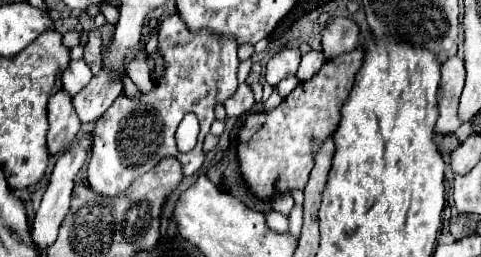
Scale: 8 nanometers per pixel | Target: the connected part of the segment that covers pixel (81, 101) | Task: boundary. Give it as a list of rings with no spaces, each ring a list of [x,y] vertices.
[[[101,71],[97,77],[93,77],[89,87],[85,87],[79,95],[73,97],[73,107],[81,123],[89,125],[97,121],[119,95],[123,95],[123,85],[111,83],[107,73]]]

